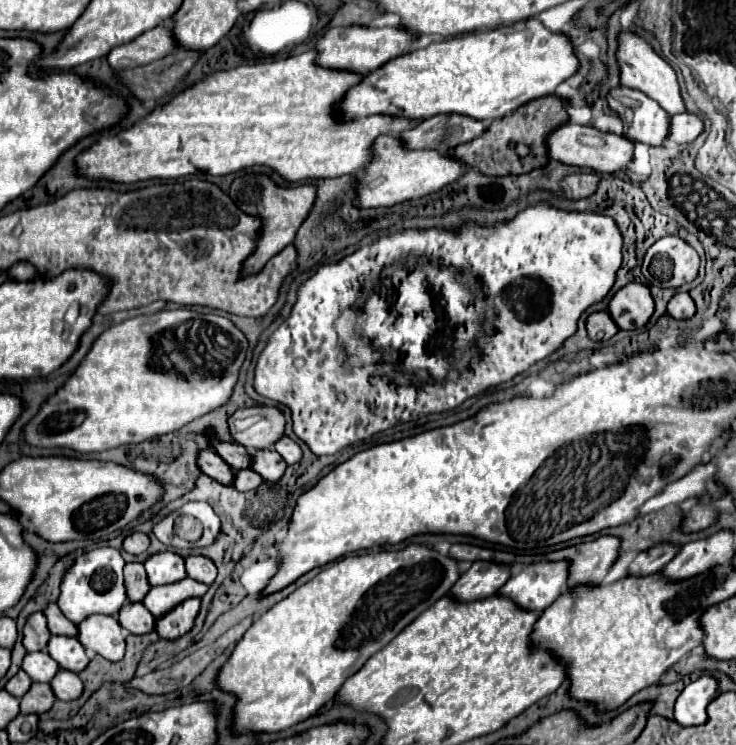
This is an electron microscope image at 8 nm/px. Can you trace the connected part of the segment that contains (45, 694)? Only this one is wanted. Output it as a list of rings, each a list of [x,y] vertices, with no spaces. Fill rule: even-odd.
[[[33,684],[31,690],[21,698],[21,712],[23,714],[45,714],[55,704],[55,694],[49,684]]]

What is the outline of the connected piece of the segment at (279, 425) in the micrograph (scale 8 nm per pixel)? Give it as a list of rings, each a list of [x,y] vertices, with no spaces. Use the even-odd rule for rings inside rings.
[[[275,406],[243,408],[243,410],[237,410],[231,416],[229,428],[231,428],[231,436],[235,438],[235,442],[245,446],[249,452],[251,450],[263,450],[263,448],[273,448],[273,444],[279,438],[283,438],[283,434],[285,434],[285,416]],[[251,414],[259,414],[263,418],[259,422],[255,422],[253,426],[249,426],[247,430],[239,432],[235,428],[235,416],[251,416]]]

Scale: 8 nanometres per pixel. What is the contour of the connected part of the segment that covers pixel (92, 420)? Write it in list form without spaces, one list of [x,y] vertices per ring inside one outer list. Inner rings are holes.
[[[177,308],[129,318],[107,328],[95,340],[91,352],[79,364],[73,376],[25,426],[25,438],[31,446],[61,446],[89,454],[175,432],[181,426],[187,426],[189,422],[223,406],[223,402],[231,398],[247,350],[249,342],[245,334],[229,318],[219,314],[199,314],[187,308]]]

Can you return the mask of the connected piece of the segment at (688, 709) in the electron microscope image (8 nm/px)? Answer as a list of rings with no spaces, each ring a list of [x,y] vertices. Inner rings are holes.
[[[709,674],[697,678],[677,698],[675,720],[683,726],[697,726],[707,720],[707,706],[719,694],[719,682]]]

